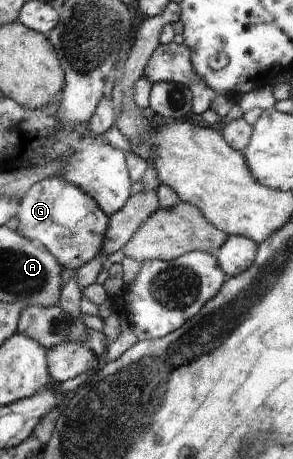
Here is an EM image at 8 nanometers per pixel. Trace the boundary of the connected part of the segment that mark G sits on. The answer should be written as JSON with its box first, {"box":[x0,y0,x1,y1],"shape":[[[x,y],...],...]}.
{"box":[18,177,109,269],"shape":[[[48,177],[36,182],[19,200],[18,230],[44,245],[64,268],[79,269],[102,251],[108,225],[109,216],[90,194],[64,177]]]}

